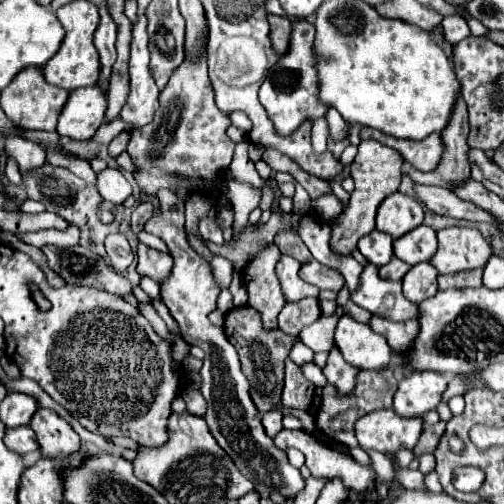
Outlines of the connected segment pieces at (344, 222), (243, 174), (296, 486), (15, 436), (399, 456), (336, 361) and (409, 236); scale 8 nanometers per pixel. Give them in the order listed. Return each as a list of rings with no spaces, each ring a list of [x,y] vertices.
[[[362,141],[358,145],[356,159],[352,163],[352,179],[356,183],[356,189],[352,191],[346,209],[330,221],[330,227],[332,227],[330,249],[336,255],[352,255],[352,251],[356,251],[358,239],[374,231],[374,217],[380,201],[384,201],[388,195],[392,195],[400,187],[402,163],[404,161],[400,153],[396,153],[396,149],[390,149],[378,141]]]
[[[242,141],[236,145],[236,153],[234,153],[234,161],[230,163],[230,173],[236,181],[244,181],[250,183],[254,187],[262,187],[264,181],[260,179],[258,171],[254,169],[254,161],[248,157],[248,141]]]
[[[162,189],[162,193],[158,193],[158,195],[162,195],[162,197],[158,197],[160,205],[162,205],[162,215],[152,217],[146,223],[146,231],[164,239],[174,257],[172,273],[160,285],[162,301],[170,309],[170,315],[178,321],[184,341],[188,341],[190,345],[202,347],[206,353],[204,365],[200,369],[200,377],[202,377],[200,393],[208,401],[208,411],[204,415],[204,419],[206,419],[214,439],[218,441],[218,445],[232,457],[232,461],[236,463],[240,473],[258,485],[258,491],[262,495],[278,491],[282,497],[294,499],[294,495],[304,489],[304,479],[302,479],[300,471],[288,463],[286,453],[282,449],[278,449],[272,443],[272,439],[266,435],[262,421],[260,421],[260,413],[258,413],[256,405],[252,403],[252,397],[248,391],[250,383],[244,377],[244,373],[240,371],[240,359],[238,359],[234,345],[226,339],[222,327],[214,327],[208,321],[208,313],[216,309],[216,299],[220,295],[220,289],[212,279],[208,263],[202,261],[186,241],[184,211],[182,211],[184,203],[178,201],[178,197],[170,189]]]
[[[22,425],[22,429],[6,429],[4,445],[18,455],[26,455],[26,453],[38,449],[34,431],[28,425]]]
[[[402,449],[394,455],[394,469],[408,469],[410,467],[410,461],[412,461],[412,451],[408,449]]]
[[[334,345],[330,349],[330,355],[328,355],[328,363],[326,367],[322,369],[322,373],[326,375],[326,379],[340,389],[340,393],[350,393],[354,389],[354,377],[358,373],[358,369],[354,369],[352,365],[348,365],[342,357],[342,353],[338,351],[338,347]]]
[[[420,225],[394,241],[394,255],[408,265],[430,261],[436,249],[438,249],[436,231],[428,225]]]

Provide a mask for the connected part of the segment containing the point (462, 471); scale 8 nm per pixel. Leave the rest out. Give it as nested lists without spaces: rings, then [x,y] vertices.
[[[458,467],[454,471],[454,487],[458,491],[474,493],[482,487],[482,483],[484,483],[484,473],[478,467]]]

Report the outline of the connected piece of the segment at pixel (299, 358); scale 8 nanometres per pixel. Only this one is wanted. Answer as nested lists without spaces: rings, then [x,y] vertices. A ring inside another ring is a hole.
[[[296,341],[294,345],[292,345],[292,351],[290,351],[290,359],[296,363],[296,365],[302,365],[302,363],[306,363],[306,361],[312,361],[312,351],[310,349],[306,349],[306,347],[300,343],[300,341]]]

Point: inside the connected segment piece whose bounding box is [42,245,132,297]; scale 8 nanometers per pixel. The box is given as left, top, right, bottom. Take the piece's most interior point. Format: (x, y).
(78, 266)

